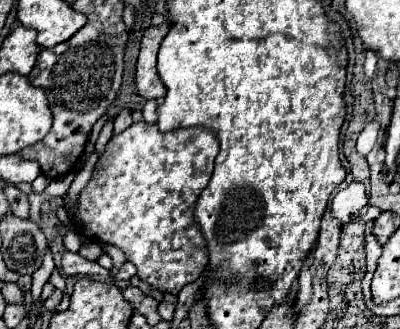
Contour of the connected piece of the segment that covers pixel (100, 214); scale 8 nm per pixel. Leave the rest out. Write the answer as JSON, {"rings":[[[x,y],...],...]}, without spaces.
{"rings":[[[133,122],[125,132],[115,134],[99,162],[87,186],[79,192],[73,204],[69,196],[63,196],[63,206],[71,214],[75,228],[91,242],[105,242],[125,252],[127,260],[137,266],[137,276],[151,288],[179,294],[179,290],[195,282],[207,266],[207,244],[203,232],[195,222],[195,204],[203,188],[211,180],[213,162],[219,152],[219,140],[209,128],[177,128],[175,132],[161,132],[157,124]]]}

